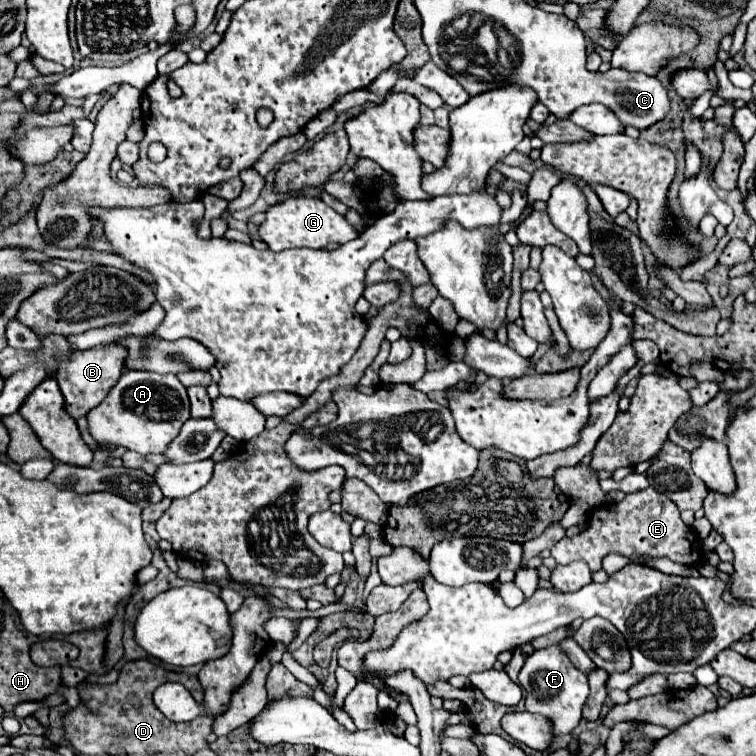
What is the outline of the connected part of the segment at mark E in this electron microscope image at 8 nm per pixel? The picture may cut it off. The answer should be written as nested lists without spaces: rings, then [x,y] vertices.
[[[651,486],[641,492],[627,494],[625,500],[615,506],[593,508],[583,532],[579,532],[573,538],[565,536],[551,548],[551,556],[559,564],[571,564],[583,560],[587,562],[591,572],[601,570],[601,560],[611,552],[619,552],[621,556],[627,556],[635,564],[643,564],[647,558],[669,558],[677,564],[695,566],[701,560],[699,540],[693,528],[689,530],[689,526],[681,520],[679,508],[673,504],[673,500],[669,500],[665,494],[657,492]]]

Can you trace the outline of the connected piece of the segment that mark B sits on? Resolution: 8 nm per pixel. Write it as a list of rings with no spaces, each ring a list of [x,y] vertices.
[[[109,344],[109,346],[93,346],[85,352],[77,352],[71,356],[69,362],[59,366],[59,372],[55,380],[59,382],[59,388],[65,396],[65,408],[73,420],[79,420],[87,416],[91,408],[101,404],[101,400],[107,396],[107,392],[117,384],[117,378],[123,370],[123,360],[127,356],[127,350],[121,348],[119,344]]]

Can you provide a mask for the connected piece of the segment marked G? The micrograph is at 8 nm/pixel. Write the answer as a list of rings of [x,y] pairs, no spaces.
[[[299,194],[299,196],[287,196],[285,200],[267,208],[265,222],[259,224],[259,236],[269,244],[273,252],[281,252],[287,248],[323,248],[331,242],[345,244],[357,238],[357,232],[345,220],[345,216],[337,214],[323,200]]]

